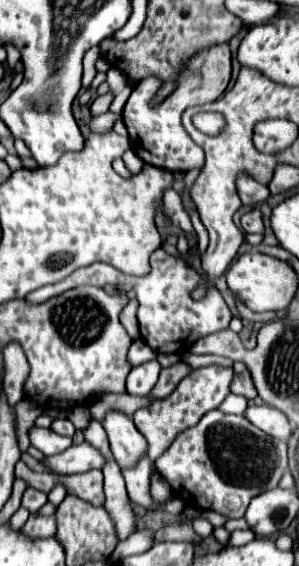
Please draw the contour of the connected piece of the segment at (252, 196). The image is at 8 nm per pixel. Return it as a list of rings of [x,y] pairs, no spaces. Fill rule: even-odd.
[[[243,173],[237,177],[237,193],[239,193],[239,199],[243,201],[243,205],[261,203],[271,195],[267,185],[257,183],[255,179],[251,179],[251,175],[243,177]]]

